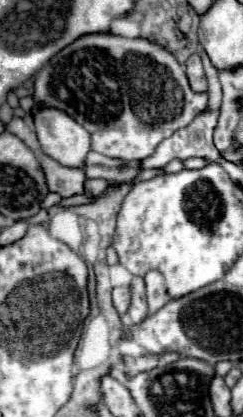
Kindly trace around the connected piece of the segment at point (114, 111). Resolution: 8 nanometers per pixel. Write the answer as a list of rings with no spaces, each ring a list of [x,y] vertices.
[[[97,33],[85,35],[61,49],[51,61],[37,73],[35,77],[35,93],[33,101],[37,109],[61,109],[79,125],[83,125],[89,133],[101,131],[105,127],[111,129],[145,129],[145,149],[143,153],[127,153],[121,159],[145,159],[149,157],[157,145],[171,137],[177,129],[187,127],[201,111],[207,109],[207,93],[193,93],[187,81],[187,75],[173,53],[169,53],[163,45],[149,41],[149,39],[125,39],[111,33]]]

